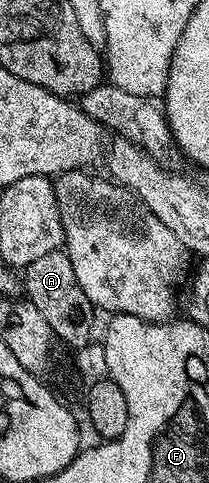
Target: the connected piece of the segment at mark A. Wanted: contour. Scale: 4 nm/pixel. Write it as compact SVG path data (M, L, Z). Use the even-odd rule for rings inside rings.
M67 251L51 252L46 258L37 258L22 270L22 292L29 304L38 306L38 314L46 318L53 337L62 340L66 347L79 350L93 343L92 315L94 309L90 298L86 298L86 290L78 286L78 278L74 278L74 266L70 262Z

